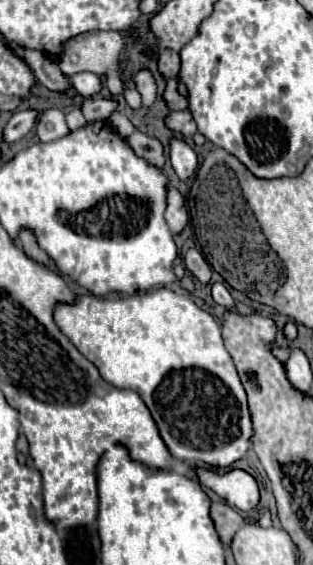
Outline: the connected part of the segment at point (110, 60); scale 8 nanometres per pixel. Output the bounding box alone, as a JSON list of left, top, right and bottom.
[59,31,133,99]

